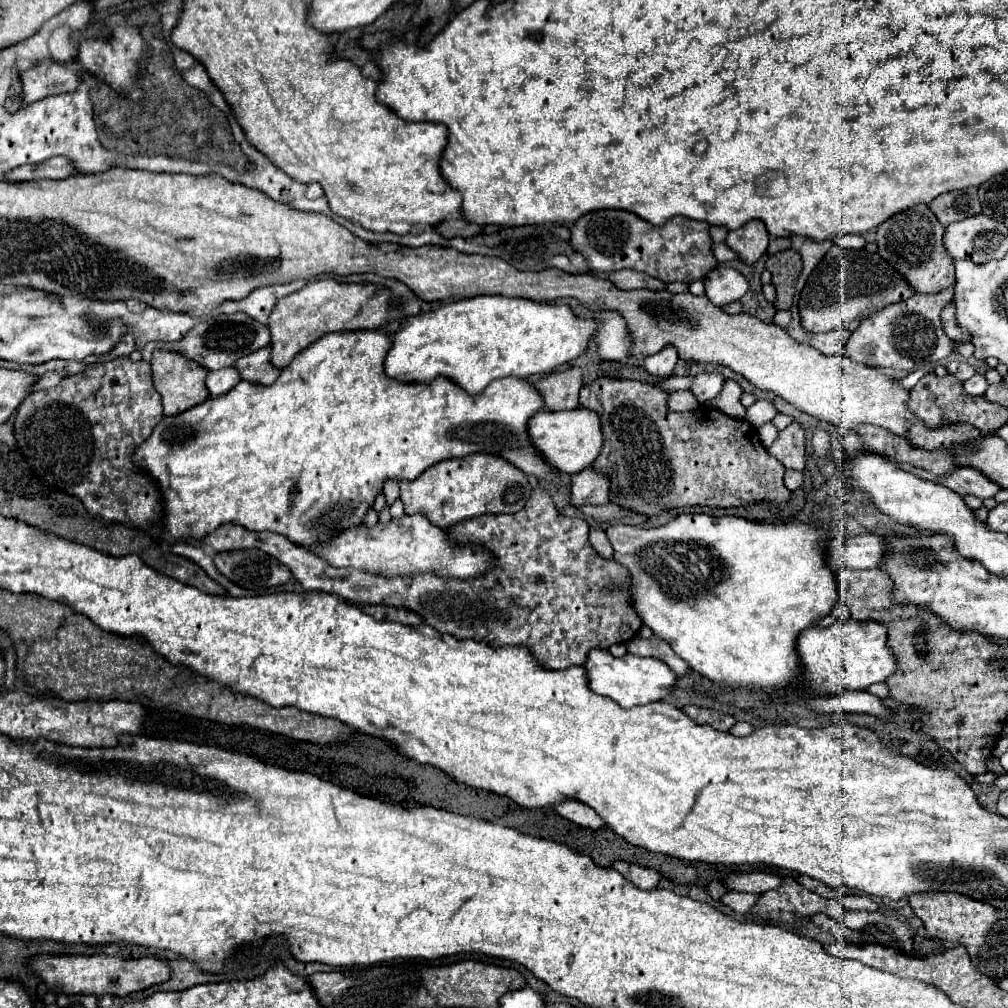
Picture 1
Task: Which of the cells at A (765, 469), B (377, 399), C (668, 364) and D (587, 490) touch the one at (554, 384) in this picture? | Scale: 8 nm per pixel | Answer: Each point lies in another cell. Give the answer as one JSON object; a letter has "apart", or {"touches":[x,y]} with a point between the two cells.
{"A":{"touches":[578,396]},"B":{"touches":[538,395]},"C":"apart","D":"apart"}

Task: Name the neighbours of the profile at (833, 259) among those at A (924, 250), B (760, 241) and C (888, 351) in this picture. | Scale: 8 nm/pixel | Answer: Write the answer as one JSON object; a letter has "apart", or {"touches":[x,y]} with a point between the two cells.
{"A":{"touches":[896,272]},"B":"apart","C":{"touches":[882,309]}}

